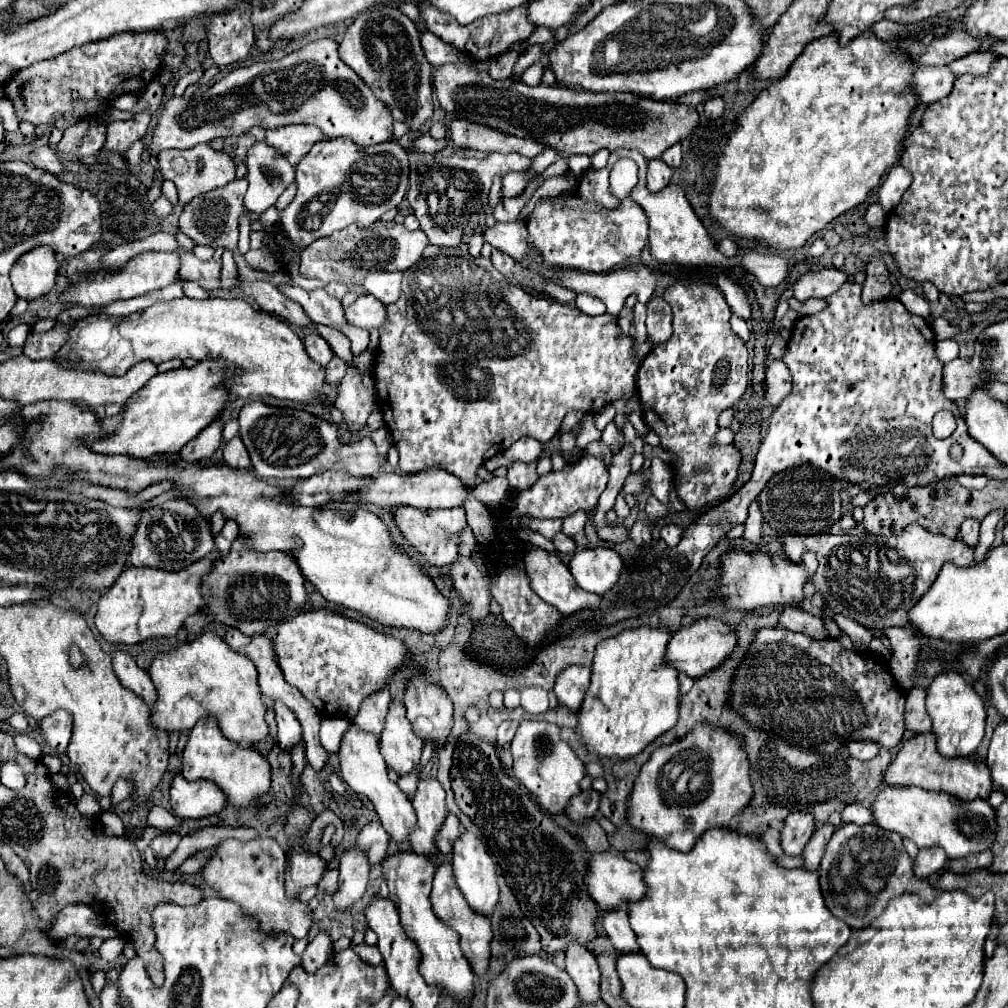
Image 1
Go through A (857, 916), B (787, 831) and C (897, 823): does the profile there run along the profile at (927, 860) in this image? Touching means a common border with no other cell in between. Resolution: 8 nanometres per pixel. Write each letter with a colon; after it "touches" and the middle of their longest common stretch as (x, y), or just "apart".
A: touches (914, 874)
B: apart
C: touches (936, 847)

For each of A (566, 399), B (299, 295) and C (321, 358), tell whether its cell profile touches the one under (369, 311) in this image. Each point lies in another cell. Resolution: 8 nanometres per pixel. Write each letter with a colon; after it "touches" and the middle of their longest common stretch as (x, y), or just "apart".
A: touches (387, 318)
B: touches (345, 316)
C: apart

